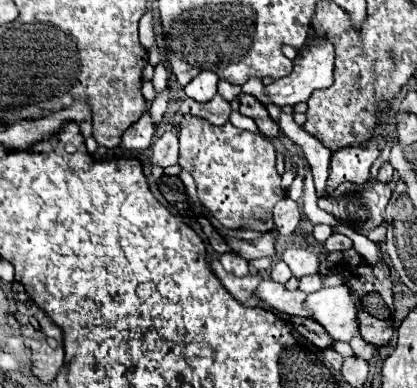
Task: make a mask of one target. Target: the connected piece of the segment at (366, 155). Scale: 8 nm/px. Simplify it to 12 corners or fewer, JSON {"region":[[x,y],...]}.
{"region":[[376,143],[332,153],[326,193],[340,183],[366,183],[378,159]]}

